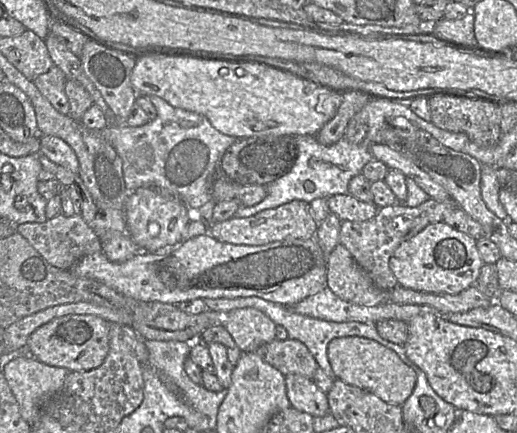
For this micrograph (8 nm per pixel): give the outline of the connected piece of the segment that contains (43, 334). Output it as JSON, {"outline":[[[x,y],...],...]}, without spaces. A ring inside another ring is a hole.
{"outline":[[[69,314],[37,328],[28,338],[25,349],[40,362],[68,369],[89,371],[99,367],[109,351],[110,322],[90,314]]]}

